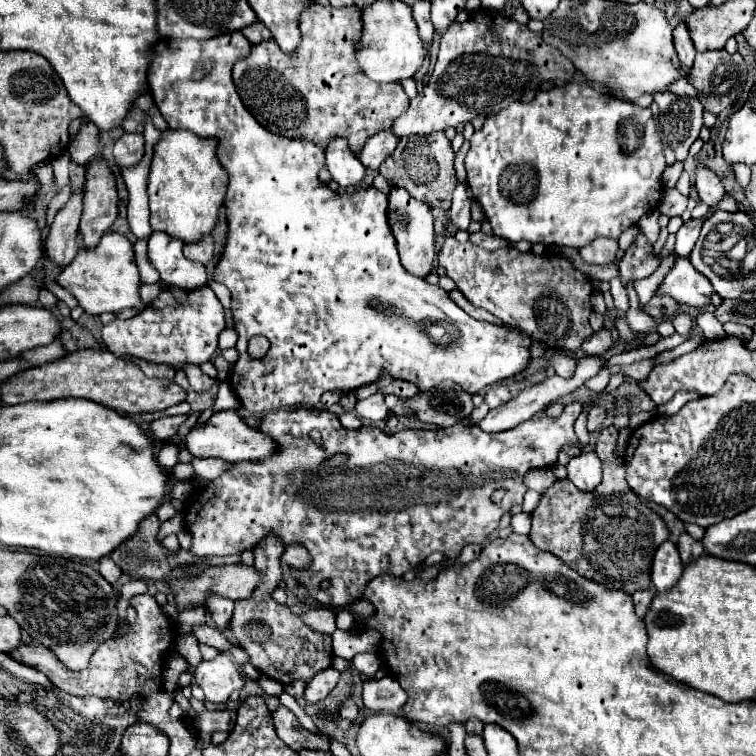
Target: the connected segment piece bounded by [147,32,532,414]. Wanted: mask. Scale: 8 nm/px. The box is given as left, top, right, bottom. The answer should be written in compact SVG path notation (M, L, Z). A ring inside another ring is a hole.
M226 32L226 34L220 34L220 36L216 36L216 38L210 38L210 40L196 40L193 38L190 39L178 39L178 38L163 38L170 39L169 45L165 44L166 41L159 41L156 45L154 58L152 63L150 64L150 68L148 68L148 84L150 84L150 92L152 92L152 98L154 98L154 102L156 102L156 106L158 106L158 110L160 110L160 114L164 116L164 120L168 122L168 126L170 128L184 128L184 130L190 130L190 132L194 132L196 136L200 136L200 138L214 138L216 142L218 142L218 146L216 146L216 156L218 156L218 162L222 164L222 168L226 170L226 174L228 174L228 192L226 192L226 200L224 200L224 206L226 206L226 218L228 218L228 234L226 234L226 242L224 242L224 250L222 250L222 254L220 254L220 260L218 260L218 264L216 264L216 268L214 268L214 280L216 282L222 282L228 290L230 290L230 294L232 294L232 316L234 316L234 328L236 328L236 332L238 332L238 344L236 344L236 350L240 352L240 358L238 358L238 362L234 364L234 368L232 368L232 374L230 374L230 386L234 388L234 392L238 394L238 398L242 400L242 404L244 404L244 408L246 410L250 410L252 414L264 414L264 412L270 412L270 410L278 410L278 408L296 408L296 406L316 406L318 402L320 402L320 396L324 394L324 392L336 392L336 394L348 394L348 392L354 392L354 390L358 390L358 388L362 388L362 386L368 386L368 384L374 384L374 382L378 382L384 374L388 374L388 376L392 376L392 378L398 378L398 380L406 380L406 382L412 382L412 384L416 384L420 390L430 390L430 386L436 386L438 382L444 382L444 380L452 380L452 382L456 382L458 386L462 386L468 394L476 394L476 392L482 392L486 386L490 386L490 384L496 384L496 382L500 382L500 380L504 380L504 378L508 378L508 376L514 376L514 374L518 374L526 364L528 364L528 360L530 360L530 352L528 352L528 348L530 348L530 338L526 338L526 336L522 336L522 334L518 334L518 332L514 332L514 330L506 330L506 328L500 328L500 326L494 326L494 324L488 324L488 322L478 322L478 320L474 320L472 316L468 316L462 308L458 308L452 300L450 300L450 296L448 296L448 292L444 292L440 286L432 286L432 284L428 284L426 280L422 280L422 278L414 278L412 274L408 274L404 268L402 268L402 264L400 264L400 260L398 260L398 252L396 252L396 246L394 246L394 238L392 238L392 234L390 234L390 226L388 226L388 218L386 218L386 194L382 194L382 192L378 192L376 188L360 188L360 190L356 190L356 192L352 192L352 194L338 194L338 192L332 192L326 184L320 184L318 182L318 170L322 168L322 164L324 164L324 148L318 148L316 144L312 144L312 142L306 142L306 140L296 140L296 138L288 138L288 136L278 136L278 134L272 134L270 130L266 130L264 126L260 126L258 122L256 122L256 118L244 108L244 104L242 104L242 100L240 100L240 96L236 94L236 88L234 88L234 82L232 82L232 66L234 66L234 62L238 62L238 60L242 60L246 54L250 54L250 42L246 40L246 36L242 34L242 32ZM254 336L266 336L268 340L270 340L270 350L268 350L268 354L266 354L266 358L260 358L260 360L254 360L250 354L248 354L248 350L246 350L246 346L248 346L248 340L250 338L254 338Z

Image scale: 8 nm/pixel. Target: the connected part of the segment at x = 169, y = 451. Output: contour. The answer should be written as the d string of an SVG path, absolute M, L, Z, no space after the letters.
M174 444L162 446L162 450L160 450L160 454L158 454L158 462L160 462L160 466L172 472L174 466L178 464L178 452L180 452L180 450L178 450Z

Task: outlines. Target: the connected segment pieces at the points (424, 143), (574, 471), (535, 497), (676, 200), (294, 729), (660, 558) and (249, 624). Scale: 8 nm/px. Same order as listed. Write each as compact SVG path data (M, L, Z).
M444 132L418 136L418 138L400 138L394 152L380 166L380 174L390 182L390 186L406 188L414 198L428 202L432 208L448 210L452 192L456 186L454 172L454 150Z
M582 452L580 456L574 456L568 464L568 480L578 488L578 490L594 490L600 480L602 480L602 466L600 460L594 452Z
M528 490L528 492L524 494L522 510L524 510L524 512L528 512L528 514L532 514L532 512L534 512L534 508L538 506L538 502L540 502L540 494L538 494L536 490Z
M666 190L658 202L658 210L660 214L666 214L668 218L672 216L680 216L684 210L686 210L686 204L688 204L688 198L678 194L678 190Z
M284 706L272 712L272 722L278 732L278 738L290 746L292 750L310 748L310 750L328 750L330 748L330 736L324 732L312 734L300 726L300 720Z
M666 540L660 544L660 548L656 550L654 562L652 562L652 584L658 592L666 592L670 590L680 574L684 570L684 564L678 556L678 550L674 546L674 542Z
M266 538L254 548L254 568L260 576L260 582L250 598L236 600L234 616L230 622L230 628L234 636L238 638L240 648L250 656L250 662L254 668L258 668L264 676L280 682L280 684L294 684L298 680L310 682L318 672L330 668L332 664L332 640L326 634L314 632L308 626L302 624L302 620L292 614L288 606L280 606L270 598L270 592L280 584L282 580L282 568L280 568L280 556L284 552L284 546L278 544L278 540Z

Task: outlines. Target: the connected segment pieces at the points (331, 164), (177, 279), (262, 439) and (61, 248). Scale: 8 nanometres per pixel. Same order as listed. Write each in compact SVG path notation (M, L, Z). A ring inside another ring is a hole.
M334 138L326 146L326 170L332 174L332 180L342 188L358 186L366 174L366 168L348 150L346 138Z
M152 232L148 240L148 258L168 286L194 290L206 284L206 268L182 254L184 242L166 232Z
M234 410L214 412L202 426L194 426L186 436L186 450L198 458L222 458L226 462L238 460L262 460L274 452L274 442L256 428L250 428Z
M70 176L70 186L70 200L58 210L46 236L46 252L60 266L70 264L78 252L78 222L82 214L84 176Z

